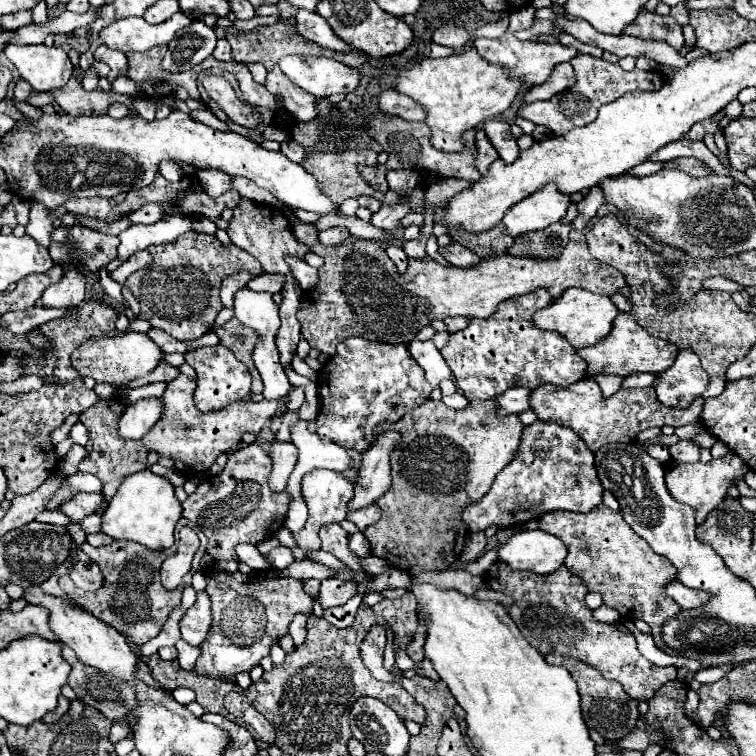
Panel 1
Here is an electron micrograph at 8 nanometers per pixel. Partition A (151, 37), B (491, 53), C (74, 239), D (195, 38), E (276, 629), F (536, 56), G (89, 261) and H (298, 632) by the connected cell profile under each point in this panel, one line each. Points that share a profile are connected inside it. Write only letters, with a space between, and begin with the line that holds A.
A
B F
C G
D
E
H

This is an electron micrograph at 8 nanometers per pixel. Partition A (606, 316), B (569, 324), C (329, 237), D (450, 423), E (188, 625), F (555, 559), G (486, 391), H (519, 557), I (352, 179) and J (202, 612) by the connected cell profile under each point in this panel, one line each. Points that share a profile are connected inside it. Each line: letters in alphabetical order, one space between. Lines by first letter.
A B
C
D
E J
F H
G
I

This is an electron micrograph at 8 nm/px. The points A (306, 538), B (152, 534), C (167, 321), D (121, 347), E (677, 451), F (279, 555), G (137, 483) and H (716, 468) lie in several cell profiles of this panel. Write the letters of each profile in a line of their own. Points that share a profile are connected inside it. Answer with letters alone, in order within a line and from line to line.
A
B G
C
D
E
F
H

